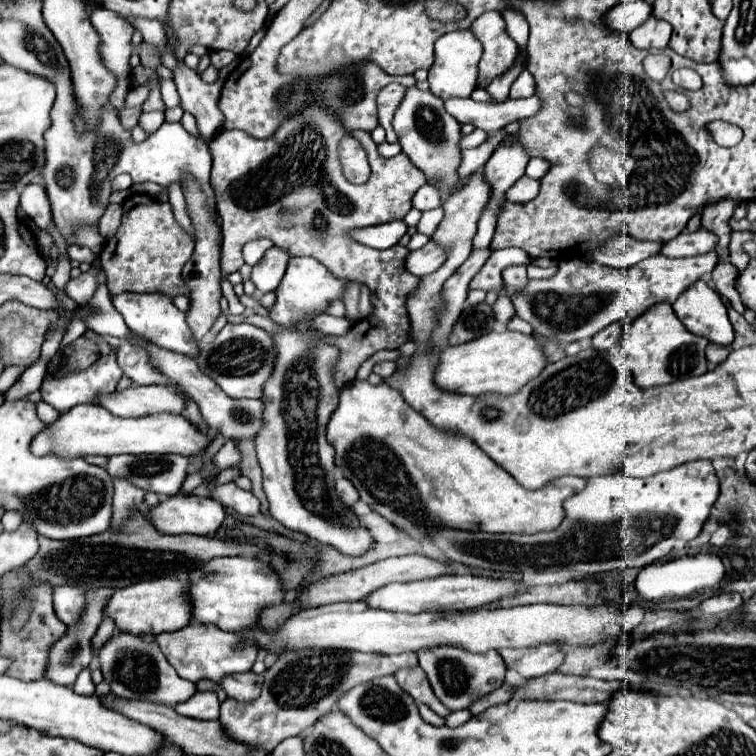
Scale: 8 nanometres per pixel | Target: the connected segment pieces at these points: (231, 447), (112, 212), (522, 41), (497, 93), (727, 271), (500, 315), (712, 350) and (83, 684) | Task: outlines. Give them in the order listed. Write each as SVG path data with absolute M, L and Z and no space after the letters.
M225 441L225 445L219 449L219 453L213 457L213 465L215 465L215 469L219 469L219 471L223 471L223 469L227 469L227 467L231 467L231 465L237 465L241 461L241 455L239 455L239 451L237 451L237 447L235 447L235 443L233 441Z
M109 205L107 211L103 213L103 217L99 219L99 233L105 239L111 239L117 233L119 223L121 223L121 215L123 215L121 205Z
M503 11L503 19L507 23L507 33L515 39L515 43L521 47L521 51L525 51L527 39L529 39L529 25L525 21L525 17L519 11Z
M519 55L517 61L515 61L515 67L511 67L507 73L503 73L501 77L497 77L497 79L485 89L485 91L491 95L493 101L501 103L501 101L509 99L509 87L511 87L511 83L517 79L517 75L523 71L523 65L525 65L525 59L523 59L523 55Z
M719 263L713 269L713 281L715 281L715 287L718 292L731 302L731 306L737 312L742 314L745 311L745 307L741 296L735 288L737 275L739 275L739 269L733 267L731 263Z
M499 297L493 305L493 313L495 313L495 319L501 323L501 325L507 325L513 317L515 317L515 309L511 305L511 301L507 297Z
M711 343L707 345L707 361L711 365L717 365L719 361L725 361L727 353L729 353L729 349L725 345L711 345Z
M83 669L83 671L79 673L79 677L77 677L75 685L73 685L73 691L79 693L79 695L93 695L93 693L95 693L95 685L93 685L93 681L91 681L89 669Z

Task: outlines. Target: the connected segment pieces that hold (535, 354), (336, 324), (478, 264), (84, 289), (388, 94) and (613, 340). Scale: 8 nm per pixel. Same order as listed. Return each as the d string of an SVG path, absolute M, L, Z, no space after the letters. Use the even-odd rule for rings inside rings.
M491 331L475 341L447 347L441 351L439 367L435 373L435 383L441 389L463 393L463 395L481 395L481 393L517 393L531 377L537 377L547 367L547 357L543 345L533 335L523 335L517 331Z
M324 313L317 316L311 323L300 325L299 328L311 327L325 335L340 336L345 334L351 326L351 322L346 318L338 318Z
M473 249L469 259L455 271L455 275L443 285L443 297L445 297L445 307L443 307L443 315L439 321L439 327L435 329L435 345L437 347L445 347L449 333L463 309L463 303L467 299L469 293L469 281L471 277L475 277L475 273L479 273L479 269L485 265L487 257L491 255L491 249Z
M91 269L87 273L81 273L77 279L69 279L65 293L71 299L75 299L77 305L83 305L93 297L95 289L97 289L97 277L95 277L95 269Z
M389 83L385 85L379 95L377 95L377 105L379 105L379 125L387 131L387 141L389 143L397 143L397 135L391 127L393 121L393 113L399 107L399 103L403 101L405 95L405 87L399 83Z
M623 321L611 323L607 329L601 329L597 335L593 335L591 347L593 349L601 349L601 351L609 351L613 345L617 345L621 341L623 329L625 329L625 323Z

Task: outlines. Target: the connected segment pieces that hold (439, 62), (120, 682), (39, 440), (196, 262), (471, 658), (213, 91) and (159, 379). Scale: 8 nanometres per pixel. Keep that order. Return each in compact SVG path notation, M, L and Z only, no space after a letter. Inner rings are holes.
M451 31L435 43L435 63L429 69L431 91L441 97L469 97L477 87L477 63L481 59L481 43L467 31Z
M117 633L111 637L97 653L101 661L103 679L109 683L111 693L125 699L145 699L153 703L163 705L177 705L181 701L187 701L195 691L195 683L181 679L175 669L169 665L169 661L163 657L159 645L155 641L147 641L143 635L131 635L131 633Z
M77 405L71 411L63 413L55 423L49 425L43 433L39 433L33 443L31 451L35 455L45 453L57 453L61 457L85 457L85 455L167 455L167 453L179 453L183 457L193 457L205 451L219 431L207 429L201 431L191 421L187 421L181 415L171 413L159 413L159 415L147 415L147 417L135 417L135 419L123 419L111 415L101 405Z
M193 179L185 181L183 195L187 199L189 215L193 219L195 229L197 229L197 243L195 243L193 257L183 267L181 277L189 289L189 299L191 299L191 305L187 311L187 325L195 337L195 341L199 343L209 333L209 329L213 327L217 317L221 315L221 307L219 307L219 301L221 301L221 267L219 267L219 243L217 243L219 235L217 235L217 225L211 217L211 211L205 205L203 191L199 189L199 185Z
M435 647L435 649L423 649L417 655L419 655L419 665L433 687L433 693L451 711L467 709L477 699L489 695L491 691L503 685L505 665L497 651L489 651L481 655L457 647Z
M179 59L177 67L173 69L173 81L179 89L181 109L193 113L197 119L197 131L205 141L213 139L223 127L223 113L219 113L217 107L223 81L217 81L213 85L203 83L197 71L189 69L183 59Z
M105 335L103 337L105 343L109 343L111 349L115 349L115 355L117 355L117 363L119 367L123 369L123 373L135 383L135 385L171 385L173 389L177 389L181 393L179 387L175 387L165 375L161 375L151 363L149 363L149 355L141 349L141 347L135 347L131 341L127 339L115 339L115 337L109 337Z

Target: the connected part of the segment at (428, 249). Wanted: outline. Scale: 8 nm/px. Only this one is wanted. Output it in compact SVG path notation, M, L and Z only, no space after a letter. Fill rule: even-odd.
M429 241L425 247L417 249L417 251L411 251L405 259L405 269L417 277L423 277L427 273L433 273L443 261L443 247L439 247L437 243Z

